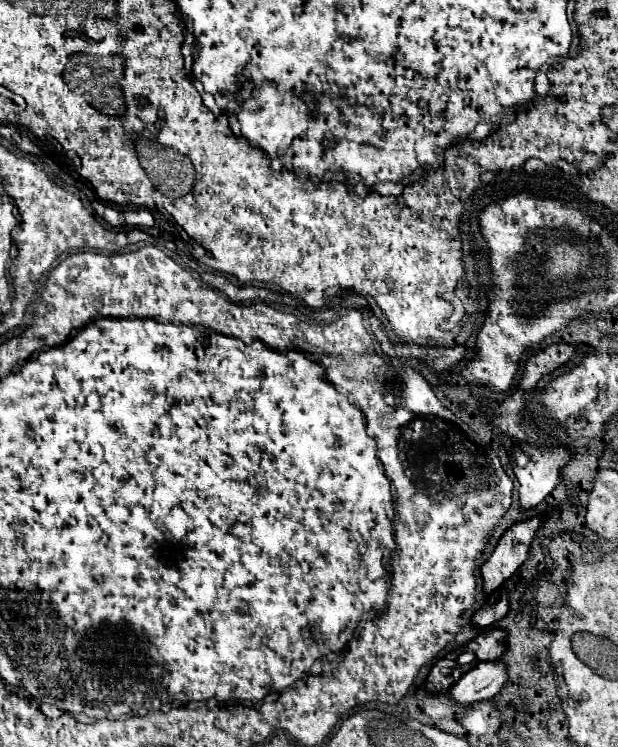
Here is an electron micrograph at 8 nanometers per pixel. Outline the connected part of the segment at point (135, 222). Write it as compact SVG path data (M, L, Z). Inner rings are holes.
M132 210L132 226L152 226L154 218L148 210Z

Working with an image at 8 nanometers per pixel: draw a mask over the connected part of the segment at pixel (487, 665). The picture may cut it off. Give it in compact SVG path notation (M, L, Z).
M480 662L468 670L452 688L450 698L460 706L494 698L506 682L506 668L502 662Z

